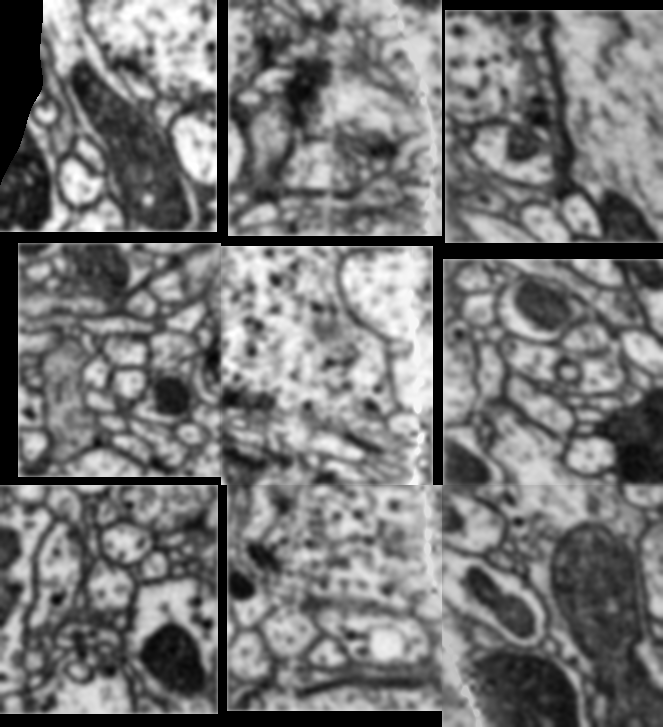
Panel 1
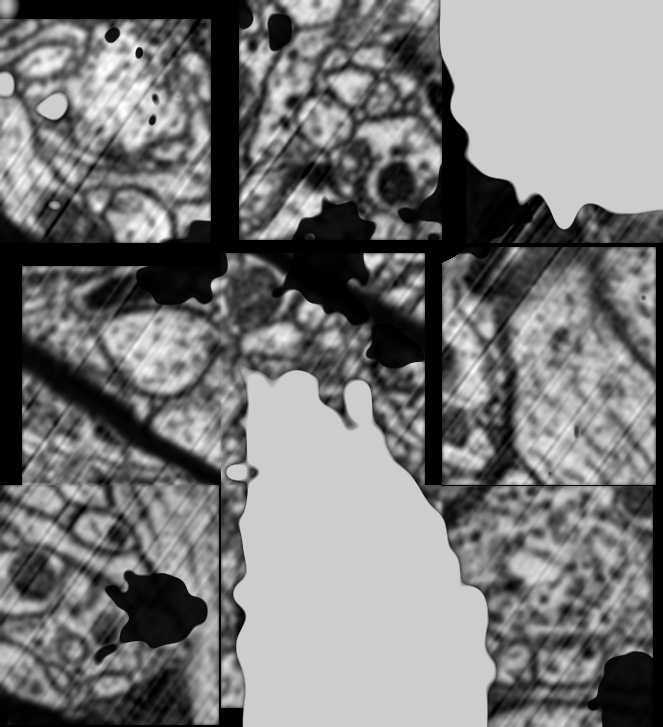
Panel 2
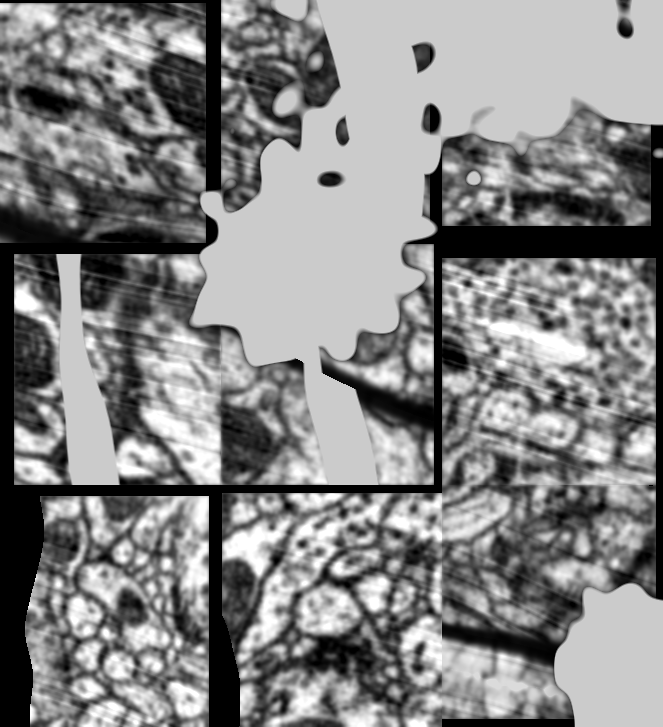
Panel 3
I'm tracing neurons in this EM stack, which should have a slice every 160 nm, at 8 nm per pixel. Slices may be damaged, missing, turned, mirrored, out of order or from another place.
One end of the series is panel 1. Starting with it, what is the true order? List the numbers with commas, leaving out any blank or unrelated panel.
1, 2, 3

